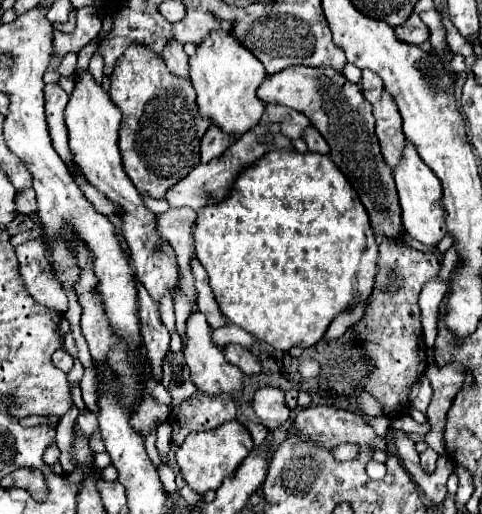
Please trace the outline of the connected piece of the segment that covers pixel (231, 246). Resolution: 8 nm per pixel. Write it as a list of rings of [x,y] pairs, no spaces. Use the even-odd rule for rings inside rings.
[[[274,150],[274,152],[266,154],[260,162],[256,162],[252,168],[244,170],[244,174],[240,174],[236,178],[234,188],[232,188],[230,196],[224,202],[210,204],[210,206],[204,206],[202,210],[198,210],[196,230],[194,230],[194,244],[196,244],[196,256],[198,256],[200,264],[206,268],[206,272],[208,272],[210,286],[212,286],[214,296],[218,300],[220,312],[232,324],[244,328],[246,332],[250,332],[258,340],[272,344],[276,350],[288,350],[292,346],[300,346],[300,348],[314,346],[324,336],[324,332],[328,330],[330,322],[340,312],[344,312],[348,308],[354,308],[362,300],[366,300],[370,296],[370,292],[372,292],[372,286],[374,286],[378,242],[376,242],[374,230],[370,226],[368,212],[366,212],[364,204],[360,202],[358,192],[352,188],[348,178],[338,170],[338,166],[330,160],[330,156],[322,156],[322,154],[316,154],[316,152],[300,154],[296,150]]]

